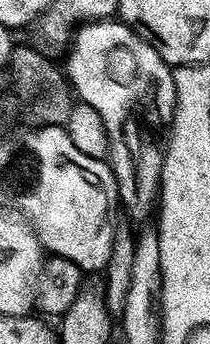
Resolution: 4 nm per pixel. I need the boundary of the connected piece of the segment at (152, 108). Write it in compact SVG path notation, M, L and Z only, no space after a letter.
M115 19L95 20L82 24L73 38L71 55L65 73L73 83L74 92L89 100L98 109L107 130L109 144L107 156L116 177L117 193L125 201L135 221L143 221L159 195L167 153L165 146L176 109L177 91L174 87L172 68L160 55L160 50L141 36L134 28Z

